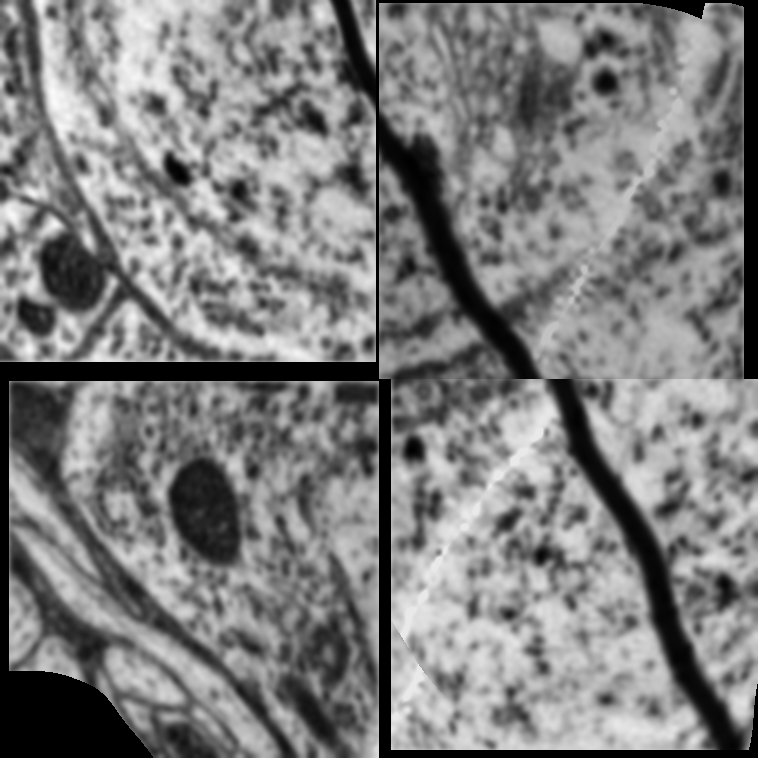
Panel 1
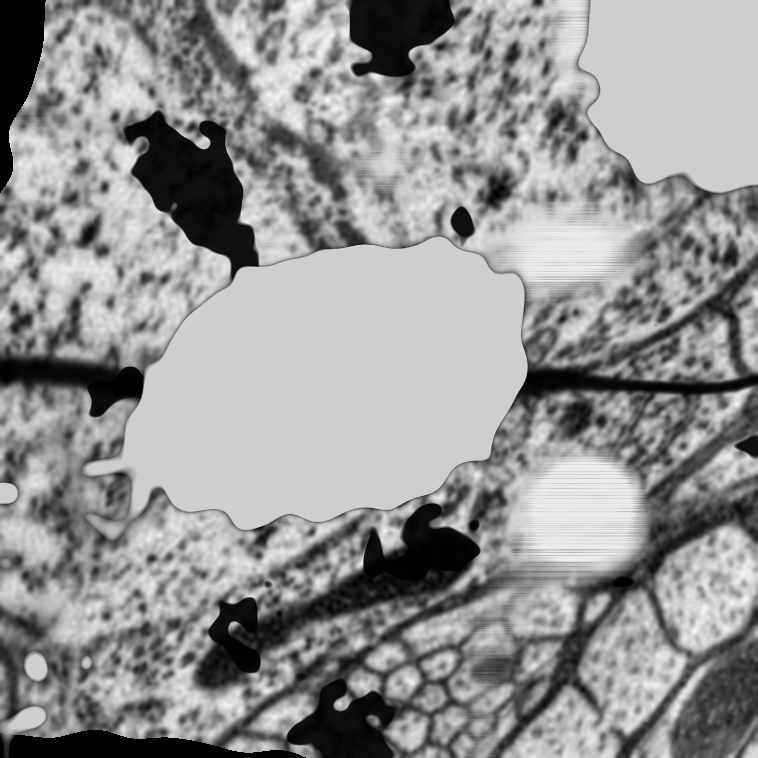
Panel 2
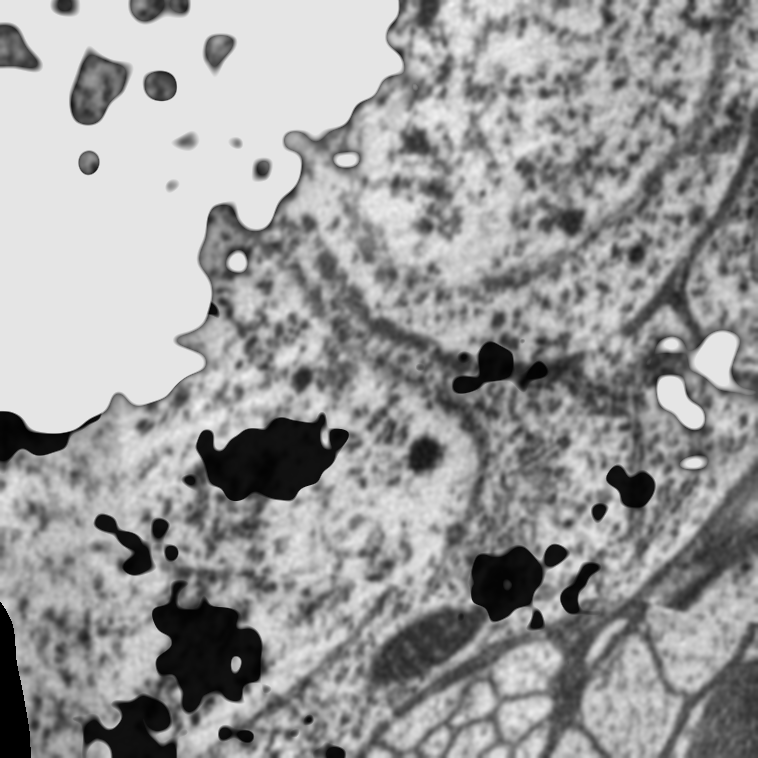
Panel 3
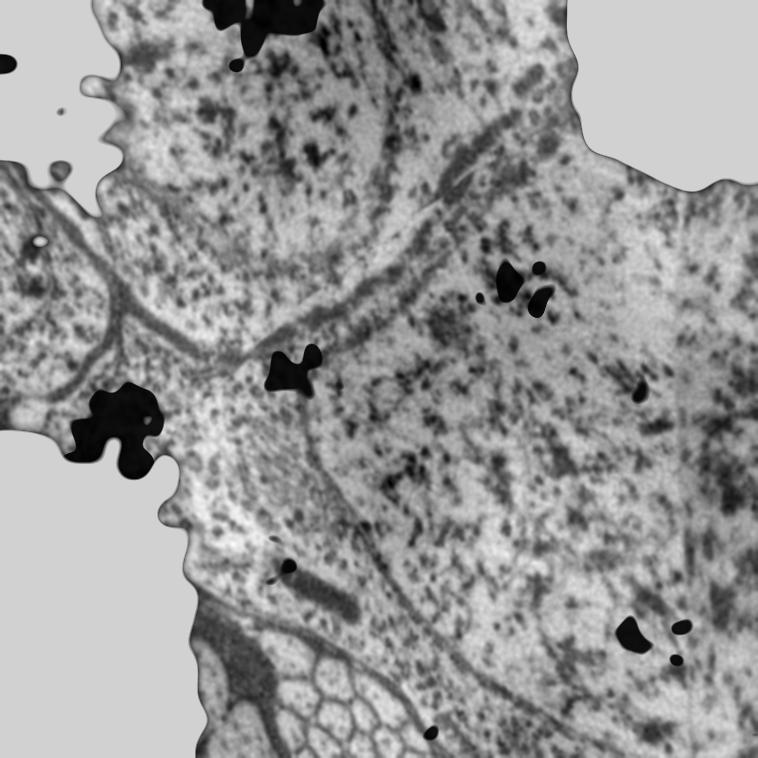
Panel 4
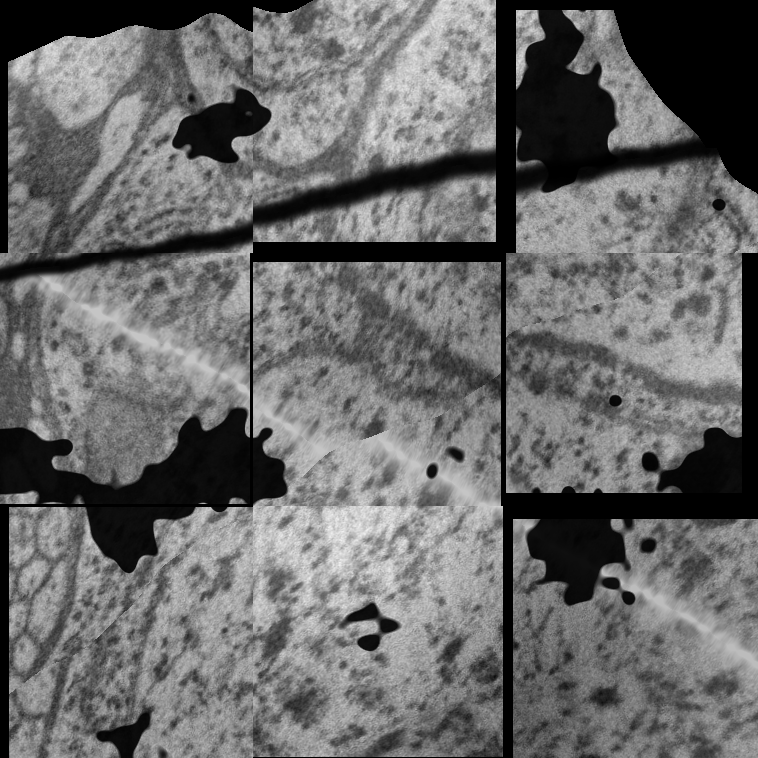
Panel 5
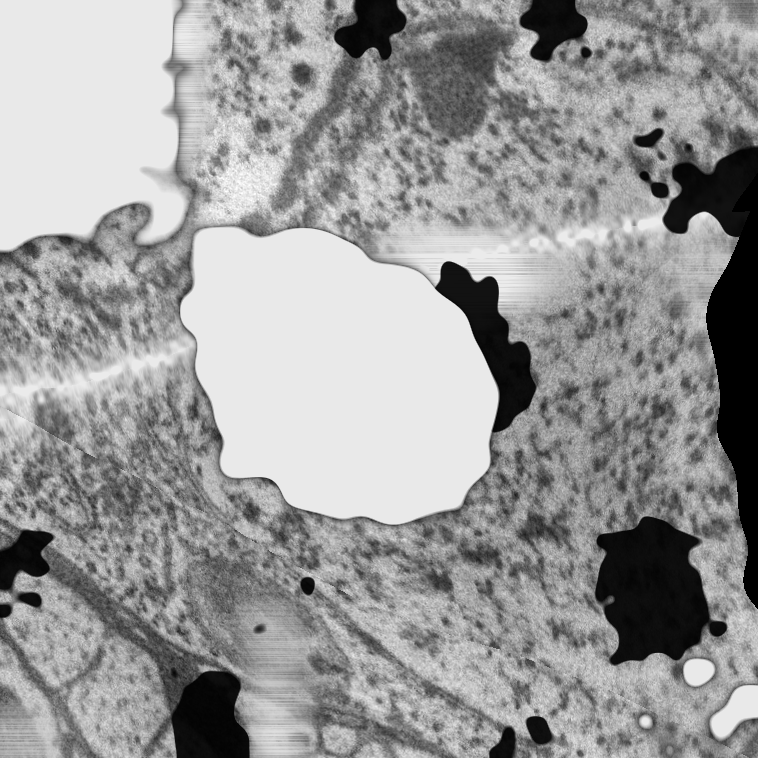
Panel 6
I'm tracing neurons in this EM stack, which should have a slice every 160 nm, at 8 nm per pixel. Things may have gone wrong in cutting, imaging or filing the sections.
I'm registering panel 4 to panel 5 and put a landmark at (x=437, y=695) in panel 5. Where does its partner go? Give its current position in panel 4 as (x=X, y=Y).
(x=663, y=415)

